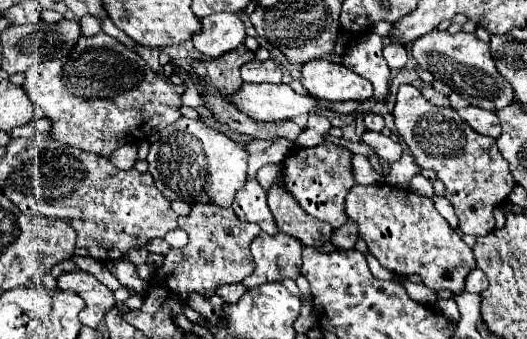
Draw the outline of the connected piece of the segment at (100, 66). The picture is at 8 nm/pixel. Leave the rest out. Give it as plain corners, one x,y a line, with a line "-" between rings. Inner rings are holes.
98,33
96,37
80,37
76,49
72,49
68,57
32,65
32,69
26,71
26,81
22,87
36,107
36,117
52,119
54,127
50,133
56,141
102,157
110,157
114,149
130,143
132,139
148,137
156,127
164,129
166,125
174,123
180,117
178,107
182,105
180,95
184,91
184,85
178,87
168,83
156,75
138,53
132,53
106,33

